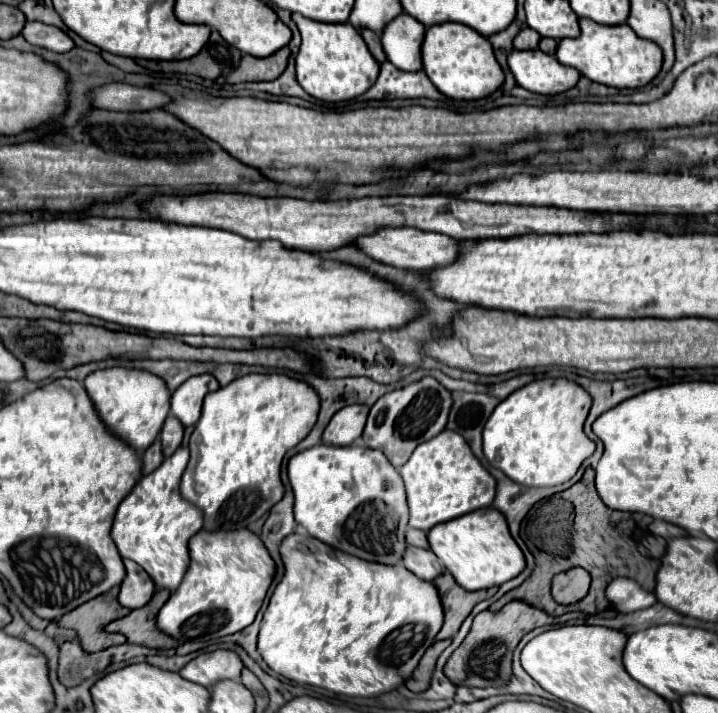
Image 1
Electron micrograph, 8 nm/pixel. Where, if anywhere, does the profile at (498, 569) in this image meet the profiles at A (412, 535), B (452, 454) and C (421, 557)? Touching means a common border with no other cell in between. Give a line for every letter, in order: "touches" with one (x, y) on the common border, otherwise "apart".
A: touches (427, 540)
B: touches (459, 516)
C: touches (438, 558)

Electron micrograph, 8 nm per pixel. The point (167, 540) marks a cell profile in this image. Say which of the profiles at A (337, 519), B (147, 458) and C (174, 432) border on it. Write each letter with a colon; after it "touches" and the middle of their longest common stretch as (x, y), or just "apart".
A: apart
B: touches (154, 469)
C: touches (173, 452)

